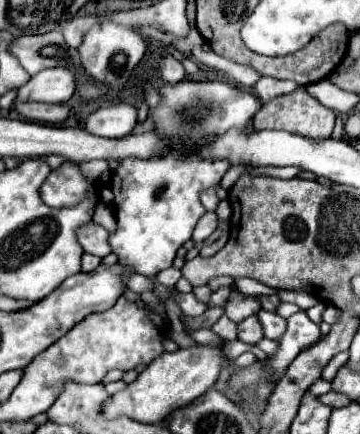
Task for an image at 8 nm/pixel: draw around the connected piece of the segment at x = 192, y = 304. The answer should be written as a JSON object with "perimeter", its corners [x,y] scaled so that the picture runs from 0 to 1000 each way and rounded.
{"perimeter":[[[492,675],[492,684],[486,684],[486,689],[492,689],[492,698],[497,698],[497,707],[503,707],[508,726],[525,726],[525,730],[564,726],[564,721],[569,721],[569,712],[575,712],[575,703],[553,698],[553,694],[547,694],[547,684],[542,684],[536,675],[519,675],[519,680]]]}

